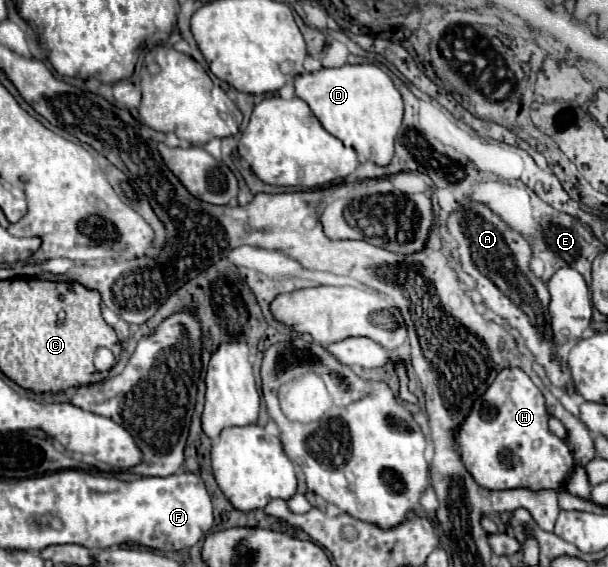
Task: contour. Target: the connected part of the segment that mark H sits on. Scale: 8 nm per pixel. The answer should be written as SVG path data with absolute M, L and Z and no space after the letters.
M502 369L484 401L474 403L458 435L458 453L462 453L462 461L478 485L490 491L562 489L574 469L566 441L548 429L544 395L522 369Z

